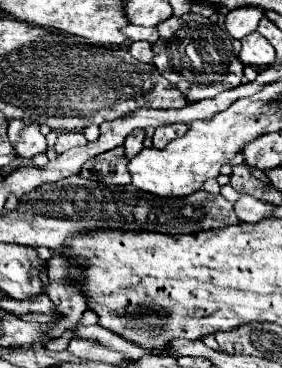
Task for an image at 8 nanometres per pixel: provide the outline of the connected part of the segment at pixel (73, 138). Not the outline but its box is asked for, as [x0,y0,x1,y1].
[53,132,85,154]

